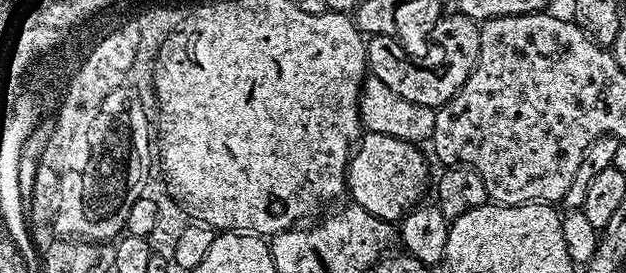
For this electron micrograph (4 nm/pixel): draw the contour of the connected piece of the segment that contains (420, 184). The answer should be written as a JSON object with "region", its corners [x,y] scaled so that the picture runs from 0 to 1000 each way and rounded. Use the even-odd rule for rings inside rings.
{"region":[[[607,487],[580,491],[553,608],[553,700],[561,714],[558,725],[588,766],[588,780],[615,802],[625,824],[634,821],[655,762],[676,740],[674,711],[679,700],[682,711],[690,626],[687,641],[687,612],[674,553],[669,527],[639,516],[633,502]]]}

